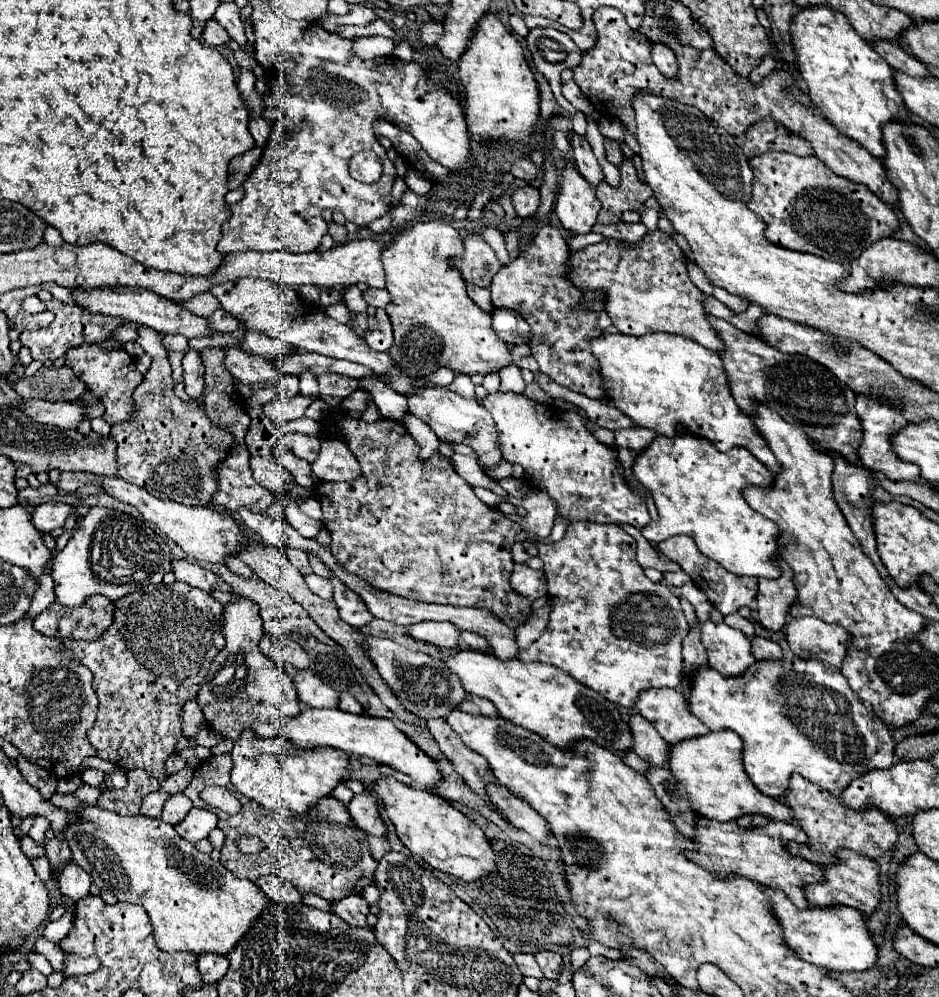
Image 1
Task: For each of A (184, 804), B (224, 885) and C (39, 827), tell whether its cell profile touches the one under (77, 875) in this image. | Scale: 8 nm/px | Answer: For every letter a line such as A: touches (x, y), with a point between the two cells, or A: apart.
A: apart
B: touches (83, 870)
C: apart

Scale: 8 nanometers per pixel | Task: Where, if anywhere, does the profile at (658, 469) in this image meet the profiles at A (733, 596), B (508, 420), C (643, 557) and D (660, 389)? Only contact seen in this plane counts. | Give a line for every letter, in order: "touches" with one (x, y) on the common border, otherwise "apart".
A: touches (707, 557)
B: touches (645, 525)
C: touches (645, 538)
D: touches (720, 450)

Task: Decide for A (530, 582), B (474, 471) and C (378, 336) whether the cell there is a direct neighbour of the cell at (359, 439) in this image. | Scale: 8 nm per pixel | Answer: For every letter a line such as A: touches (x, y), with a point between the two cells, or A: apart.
A: touches (515, 590)
B: touches (459, 474)
C: apart

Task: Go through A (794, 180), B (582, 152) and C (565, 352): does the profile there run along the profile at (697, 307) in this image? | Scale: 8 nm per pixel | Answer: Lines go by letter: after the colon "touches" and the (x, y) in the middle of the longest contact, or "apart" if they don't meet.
A: apart
B: apart
C: touches (571, 278)

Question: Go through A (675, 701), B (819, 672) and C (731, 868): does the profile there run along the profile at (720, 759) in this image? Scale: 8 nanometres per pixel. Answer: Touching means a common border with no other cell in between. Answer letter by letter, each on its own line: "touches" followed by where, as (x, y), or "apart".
A: touches (688, 738)
B: touches (743, 764)
C: touches (717, 820)

